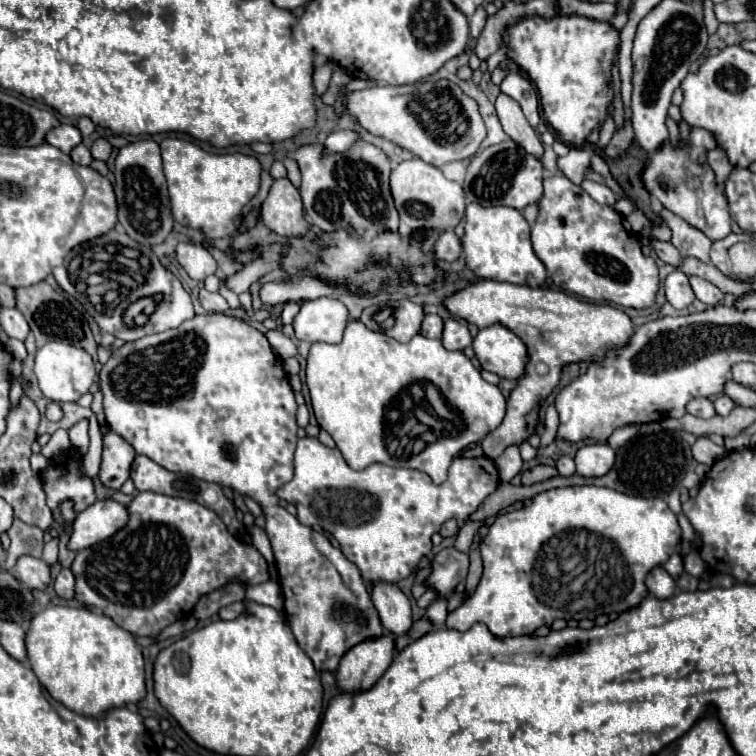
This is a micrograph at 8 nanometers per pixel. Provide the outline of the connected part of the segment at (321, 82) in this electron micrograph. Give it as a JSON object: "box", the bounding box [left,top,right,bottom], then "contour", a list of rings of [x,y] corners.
{"box":[314,61,336,95],"contour":[[[326,61],[324,65],[320,65],[320,67],[314,71],[314,87],[316,87],[316,93],[318,93],[318,95],[324,95],[324,93],[326,93],[334,69],[336,69],[336,65],[334,65],[332,61]]]}

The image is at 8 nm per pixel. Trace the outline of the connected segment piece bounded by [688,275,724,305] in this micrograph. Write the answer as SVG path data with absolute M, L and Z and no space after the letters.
M692 275L692 277L688 277L688 281L692 285L696 299L700 299L704 305L718 305L724 299L724 293L716 285L708 283L706 279Z

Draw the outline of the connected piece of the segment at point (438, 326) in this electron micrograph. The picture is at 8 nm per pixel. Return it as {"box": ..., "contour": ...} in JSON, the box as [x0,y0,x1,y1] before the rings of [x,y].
{"box":[420,315,442,339],"contour":[[[426,315],[420,335],[428,337],[428,339],[440,339],[442,337],[442,319],[438,315]]]}

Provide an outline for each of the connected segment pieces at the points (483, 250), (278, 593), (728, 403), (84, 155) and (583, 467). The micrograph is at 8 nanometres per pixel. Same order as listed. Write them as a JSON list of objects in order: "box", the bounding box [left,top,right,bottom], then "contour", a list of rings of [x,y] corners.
[{"box":[462,203,546,287],"contour":[[[470,203],[466,207],[466,233],[462,245],[468,269],[478,277],[530,287],[540,287],[546,281],[546,267],[530,245],[530,225],[524,215],[512,207],[482,207]]]},{"box":[246,581,282,611],"contour":[[[266,581],[266,583],[260,583],[260,585],[250,585],[248,591],[246,591],[246,597],[256,601],[256,603],[262,603],[262,605],[270,605],[278,611],[282,611],[282,589],[276,581]]]},{"box":[714,395,734,415],"contour":[[[718,395],[716,399],[714,399],[714,409],[716,409],[716,413],[718,415],[728,415],[732,409],[734,409],[734,401],[728,397],[728,395]]]},{"box":[70,145,92,165],"contour":[[[78,145],[76,149],[72,149],[70,157],[72,157],[72,161],[76,161],[78,165],[90,165],[90,163],[92,163],[92,155],[90,155],[90,151],[88,151],[84,145]]]},{"box":[576,443,616,477],"contour":[[[592,443],[584,445],[576,453],[576,473],[584,477],[602,477],[612,469],[616,453],[606,443]]]}]

